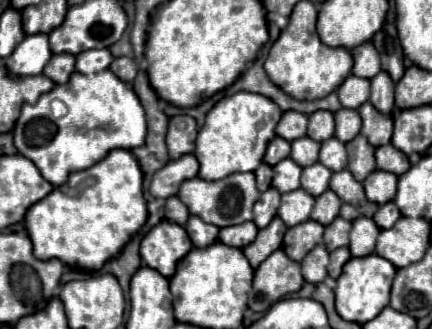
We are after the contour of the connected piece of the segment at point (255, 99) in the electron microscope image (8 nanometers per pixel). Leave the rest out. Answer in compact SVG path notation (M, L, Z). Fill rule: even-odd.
M241 91L231 97L223 97L207 113L205 125L195 140L195 157L199 161L199 177L207 181L223 179L237 171L255 171L265 155L267 143L275 137L275 127L281 119L281 109L261 97L259 93Z

